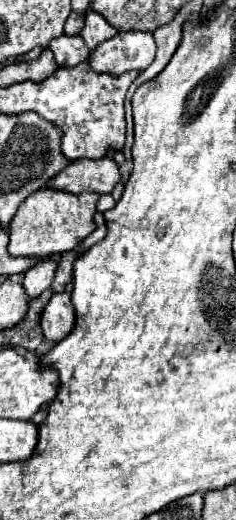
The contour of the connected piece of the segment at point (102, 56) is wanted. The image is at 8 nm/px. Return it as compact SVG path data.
M130 30L130 32L118 32L114 38L100 42L94 52L90 54L90 68L94 72L106 72L112 76L130 72L130 70L146 70L156 58L156 42L152 32L138 32L138 30Z

